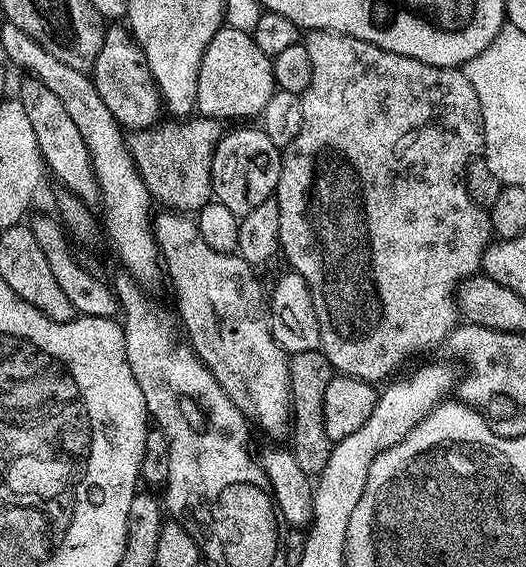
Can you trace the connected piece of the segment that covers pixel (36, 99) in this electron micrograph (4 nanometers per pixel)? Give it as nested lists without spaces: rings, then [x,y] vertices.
[[[32,76],[25,77],[19,86],[17,100],[25,108],[25,116],[29,116],[29,125],[33,127],[33,136],[37,136],[37,148],[46,169],[55,173],[56,178],[64,185],[64,189],[78,195],[83,202],[95,204],[99,202],[99,185],[91,167],[89,148],[85,148],[85,140],[81,140],[81,132],[77,132],[77,124],[69,117],[69,112],[61,100],[57,100],[57,92],[49,92],[41,80]]]

